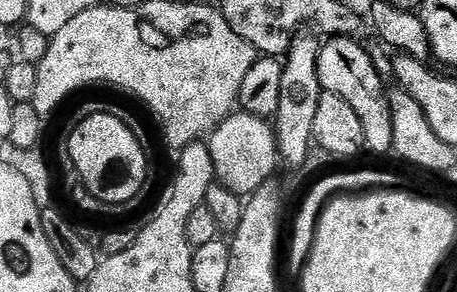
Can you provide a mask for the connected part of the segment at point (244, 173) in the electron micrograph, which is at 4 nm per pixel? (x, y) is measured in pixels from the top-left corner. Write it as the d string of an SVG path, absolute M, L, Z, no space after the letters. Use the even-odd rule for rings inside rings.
M244 112L230 114L207 138L211 160L215 160L216 181L236 194L254 194L264 182L274 177L273 173L279 167L277 143L276 129L266 119Z

